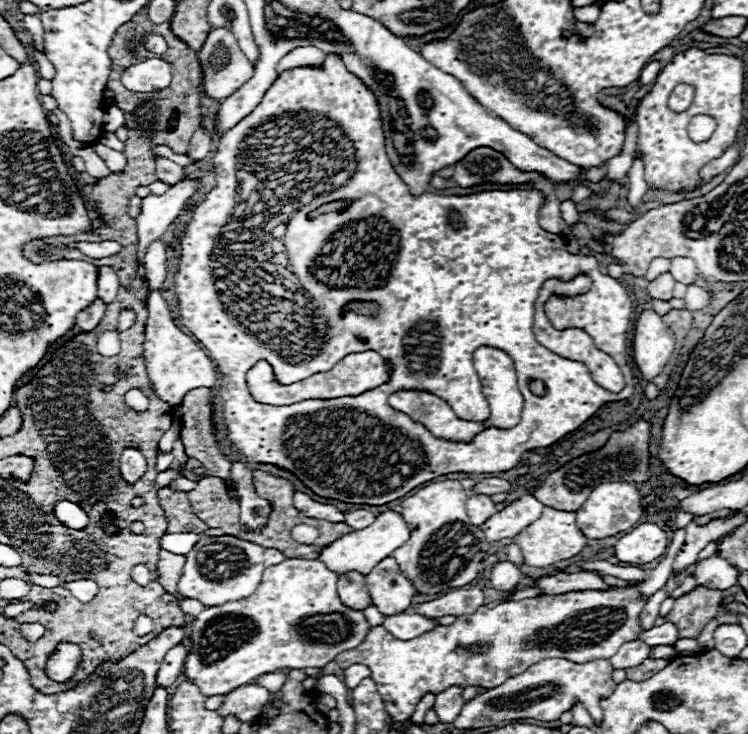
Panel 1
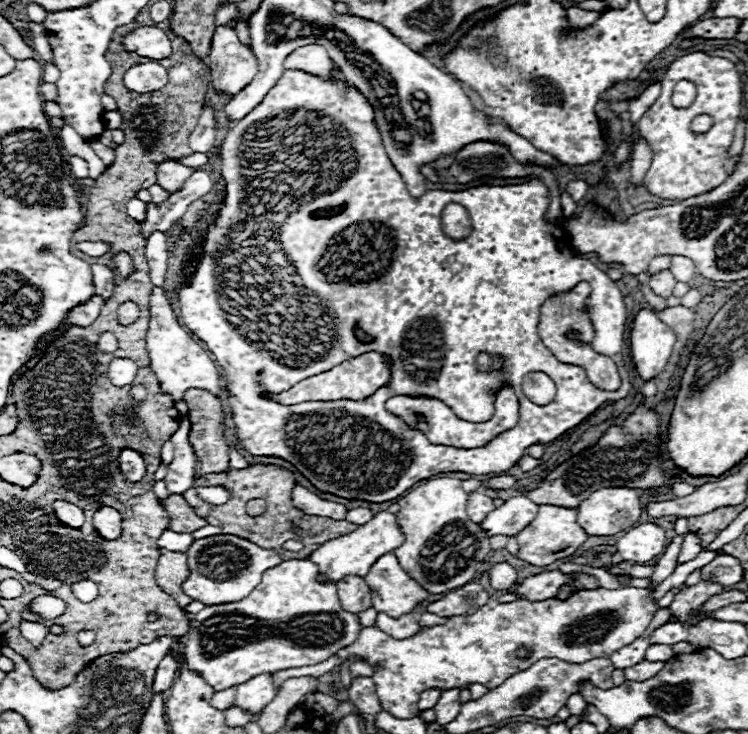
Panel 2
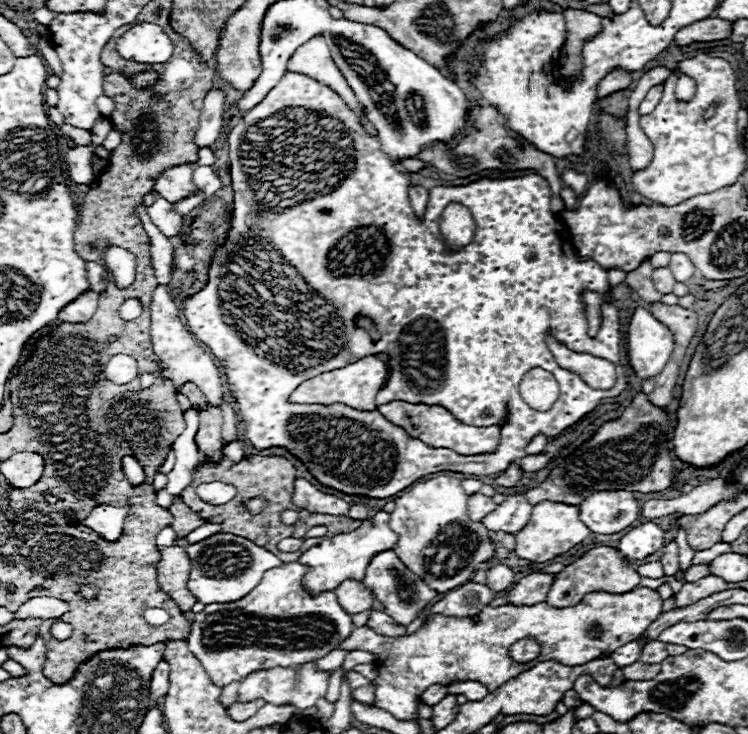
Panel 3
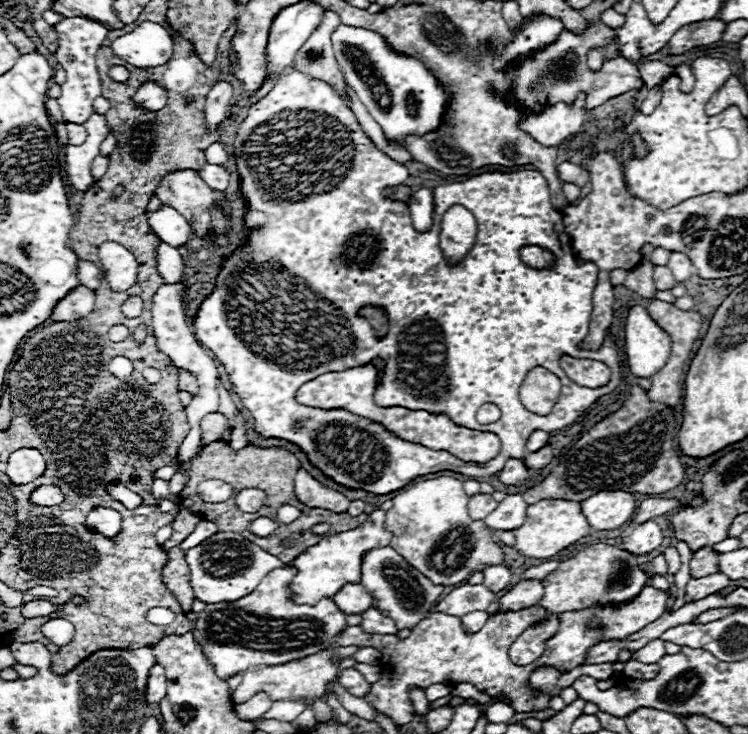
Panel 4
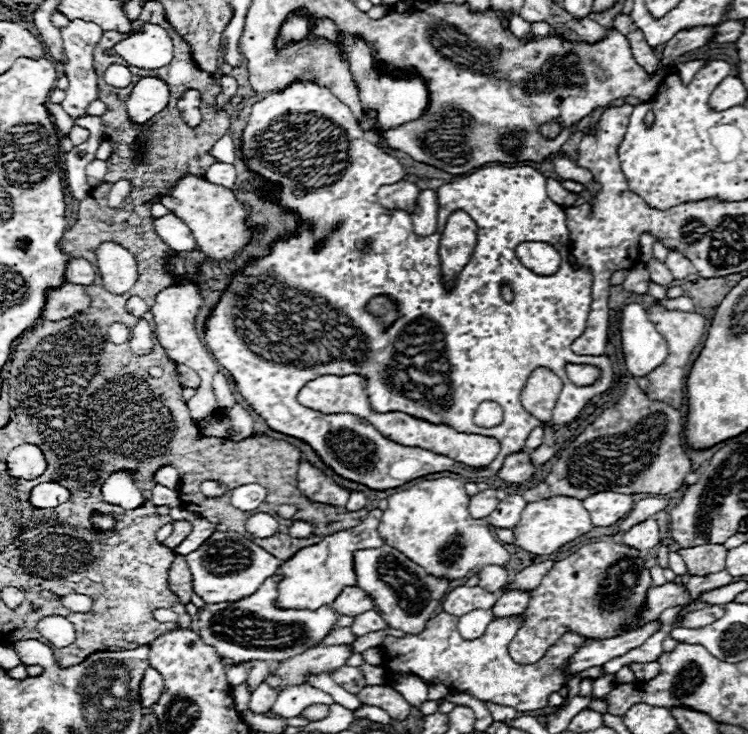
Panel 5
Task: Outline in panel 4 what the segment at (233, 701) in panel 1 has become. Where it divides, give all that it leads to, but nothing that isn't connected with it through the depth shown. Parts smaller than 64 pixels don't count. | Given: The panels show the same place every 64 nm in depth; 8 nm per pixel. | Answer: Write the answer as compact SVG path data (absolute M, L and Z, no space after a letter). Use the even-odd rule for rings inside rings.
M330 650L320 652L318 656L310 656L306 660L296 660L294 664L280 664L278 668L258 668L250 670L242 676L242 684L234 692L234 702L246 702L258 692L266 692L272 702L278 700L304 700L308 706L316 702L316 698L326 694L326 684L334 678L338 664L330 664Z

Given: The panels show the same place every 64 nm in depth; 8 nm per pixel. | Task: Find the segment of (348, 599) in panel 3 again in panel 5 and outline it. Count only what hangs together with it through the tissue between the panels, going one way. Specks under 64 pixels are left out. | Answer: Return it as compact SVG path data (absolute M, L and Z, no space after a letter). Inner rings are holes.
M350 586L338 594L338 598L334 600L332 606L336 612L342 612L344 616L358 616L358 614L374 608L374 602L366 592L362 592L362 588Z

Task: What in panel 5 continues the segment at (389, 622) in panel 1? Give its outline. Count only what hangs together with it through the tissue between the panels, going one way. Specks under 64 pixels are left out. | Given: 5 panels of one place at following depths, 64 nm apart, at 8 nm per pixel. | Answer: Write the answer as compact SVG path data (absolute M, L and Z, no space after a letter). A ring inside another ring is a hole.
M368 610L368 612L360 614L360 616L354 620L352 628L354 628L354 634L356 634L356 636L364 636L364 634L368 634L368 632L386 630L386 628L390 628L390 626L384 622L384 618L382 618L376 610Z

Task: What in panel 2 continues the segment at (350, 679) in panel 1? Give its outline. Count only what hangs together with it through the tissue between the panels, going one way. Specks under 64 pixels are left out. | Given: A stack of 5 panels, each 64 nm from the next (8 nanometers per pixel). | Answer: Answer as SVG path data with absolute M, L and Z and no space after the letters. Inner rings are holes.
M358 661L358 662L353 663L350 666L350 673L351 673L352 679L354 679L360 676L372 677L374 671L373 671L373 668L369 666L368 664Z

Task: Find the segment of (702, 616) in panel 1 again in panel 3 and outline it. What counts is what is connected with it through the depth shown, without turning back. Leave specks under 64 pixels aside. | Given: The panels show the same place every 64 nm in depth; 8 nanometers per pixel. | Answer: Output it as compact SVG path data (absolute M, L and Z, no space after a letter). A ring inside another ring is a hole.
M706 576L702 580L690 582L690 584L686 582L682 586L682 590L676 594L674 608L686 608L686 606L690 606L690 604L714 594L714 592L722 592L726 588L728 588L728 584L722 578L718 578L718 576Z

